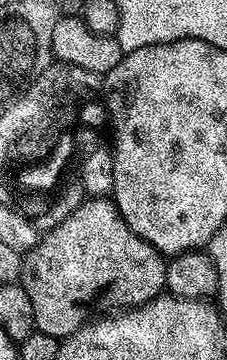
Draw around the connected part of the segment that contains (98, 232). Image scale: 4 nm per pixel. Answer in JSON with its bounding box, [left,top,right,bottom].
[19,197,166,339]

